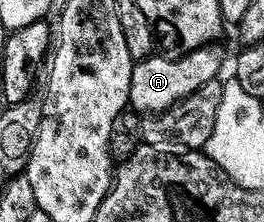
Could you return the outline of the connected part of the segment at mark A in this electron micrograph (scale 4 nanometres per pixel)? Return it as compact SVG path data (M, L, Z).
M214 47L193 49L185 55L151 55L135 61L129 108L139 115L153 115L171 109L177 101L192 95L204 83L215 80L222 69L222 57Z

